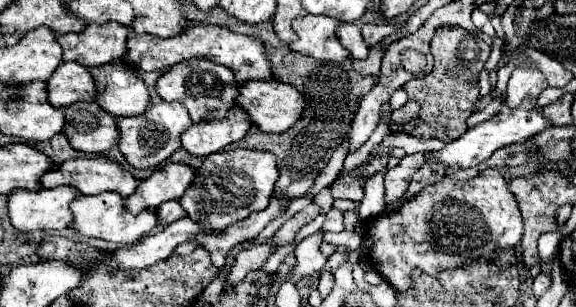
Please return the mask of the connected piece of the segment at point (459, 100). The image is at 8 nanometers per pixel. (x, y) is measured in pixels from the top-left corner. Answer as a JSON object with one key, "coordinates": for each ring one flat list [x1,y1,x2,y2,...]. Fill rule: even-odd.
{"coordinates":[[461,26,437,28,437,32,431,40,431,54,435,56,435,70,431,74,427,74,425,78,413,80,413,84,403,86,407,90,408,99,419,102,421,107,419,116,425,122,411,132,413,136,417,136,421,140,433,138,433,132,429,132,429,130,435,128,435,136,439,140,453,142,467,130,465,120,471,116,475,102,479,98,477,76,483,70,483,66,489,58,489,52,491,52,491,48,481,38,477,38,475,32,469,32]]}

